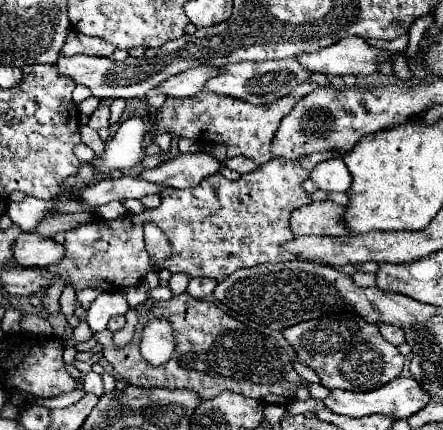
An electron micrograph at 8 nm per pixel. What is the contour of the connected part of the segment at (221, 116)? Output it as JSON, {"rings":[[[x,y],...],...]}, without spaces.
{"rings":[[[302,83],[298,89],[294,89],[290,95],[282,97],[276,103],[270,105],[248,105],[246,101],[232,101],[232,97],[224,97],[218,93],[198,93],[194,97],[168,97],[162,111],[160,111],[160,129],[178,133],[188,139],[208,139],[224,145],[236,145],[240,147],[242,155],[254,159],[258,165],[272,159],[270,155],[270,143],[278,129],[278,123],[284,115],[288,115],[294,107],[294,101],[300,101],[308,91],[312,91],[316,85]]]}

